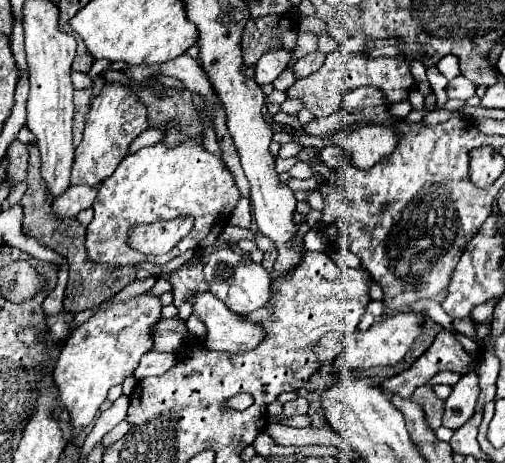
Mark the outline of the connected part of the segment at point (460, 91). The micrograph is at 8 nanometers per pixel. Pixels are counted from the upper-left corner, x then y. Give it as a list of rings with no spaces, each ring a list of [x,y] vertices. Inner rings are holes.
[[[459,75],[459,77],[455,77],[455,79],[451,79],[449,81],[449,85],[447,85],[447,95],[451,97],[451,99],[469,99],[469,97],[473,97],[475,95],[475,85],[467,79],[467,77],[463,77],[463,75]]]

